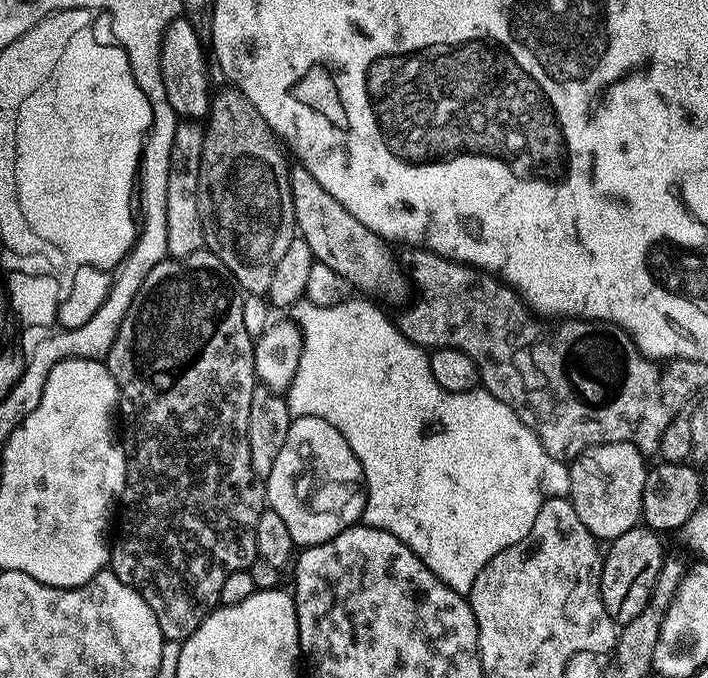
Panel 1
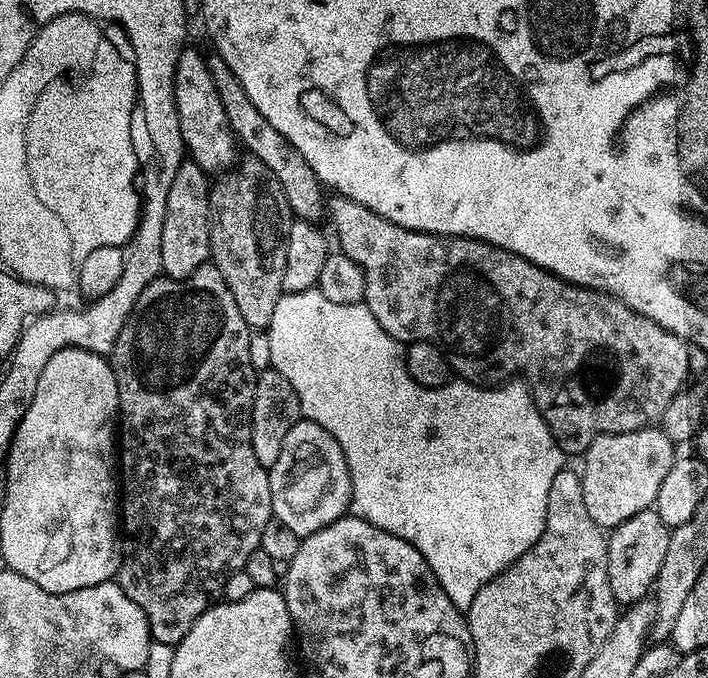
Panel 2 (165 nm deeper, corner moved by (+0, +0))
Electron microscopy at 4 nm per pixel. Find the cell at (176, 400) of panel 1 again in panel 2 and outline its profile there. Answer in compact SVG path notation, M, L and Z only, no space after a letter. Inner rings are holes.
M205 266L185 280L161 278L150 282L150 286L142 290L110 353L120 399L118 472L122 477L122 532L123 535L124 532L128 535L128 549L125 552L123 549L122 559L118 564L118 583L120 589L142 610L148 623L149 637L157 644L175 646L182 642L182 638L186 638L186 634L190 634L200 615L223 597L226 578L241 571L246 558L250 558L250 554L254 554L254 550L259 548L262 530L266 530L266 526L274 518L268 469L262 466L262 462L258 462L254 446L250 442L252 403L258 372L257 369L252 369L252 340L248 335L248 323L242 318L242 310L238 310L238 302L234 302L234 294L230 294L222 274L214 266Z

